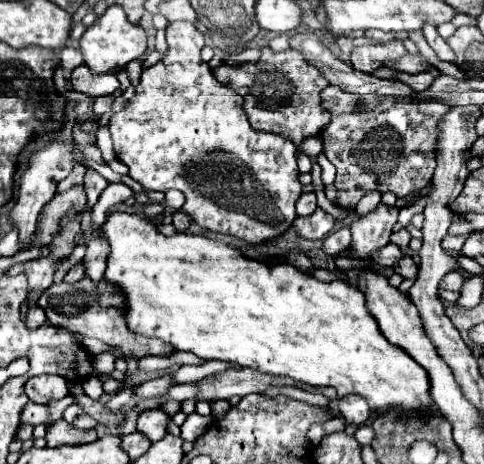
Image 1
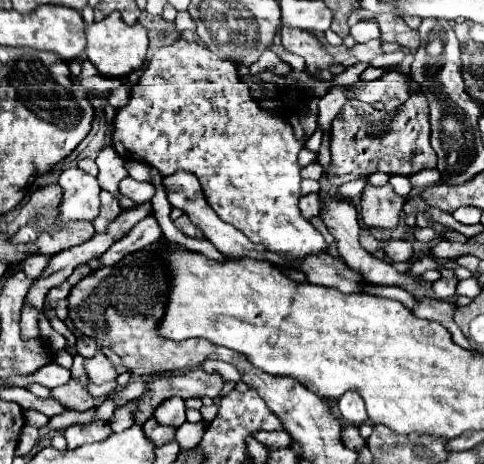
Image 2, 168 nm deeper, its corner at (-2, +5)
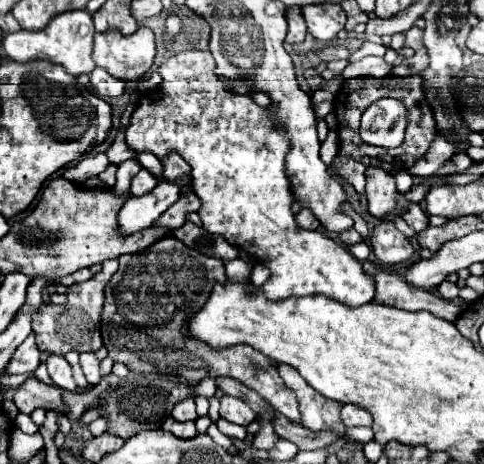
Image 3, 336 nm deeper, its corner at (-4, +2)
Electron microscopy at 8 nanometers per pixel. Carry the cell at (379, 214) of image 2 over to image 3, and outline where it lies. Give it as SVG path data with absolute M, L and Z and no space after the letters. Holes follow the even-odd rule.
M381 167L367 169L367 201L369 201L369 215L375 219L385 217L395 209L397 203L397 187L391 173L383 171Z

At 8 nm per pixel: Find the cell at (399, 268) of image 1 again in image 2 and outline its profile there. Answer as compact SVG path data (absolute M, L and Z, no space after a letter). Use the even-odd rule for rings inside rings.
M397 240L397 242L389 242L385 246L385 254L393 260L393 262L409 262L413 258L413 248L409 242Z

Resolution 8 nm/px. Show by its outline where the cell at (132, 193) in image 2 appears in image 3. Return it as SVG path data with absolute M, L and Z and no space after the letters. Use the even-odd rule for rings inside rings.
M141 169L131 181L131 195L135 195L135 197L145 195L145 193L153 191L153 187L157 187L157 183L159 183L159 179L149 169Z

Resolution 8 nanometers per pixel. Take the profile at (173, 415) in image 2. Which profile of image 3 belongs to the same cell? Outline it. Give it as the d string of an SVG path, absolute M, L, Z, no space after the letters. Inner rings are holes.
M187 397L185 401L177 403L171 415L173 415L173 419L175 419L175 421L195 421L195 419L197 419L197 411L195 411L195 397Z

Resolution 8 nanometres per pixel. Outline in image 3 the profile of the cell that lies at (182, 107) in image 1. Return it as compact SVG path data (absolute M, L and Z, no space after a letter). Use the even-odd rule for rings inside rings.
M179 51L163 61L157 73L163 77L163 83L153 93L140 97L127 129L127 145L135 151L151 151L159 159L169 151L177 151L191 165L193 191L203 201L203 207L199 209L203 227L209 233L223 235L233 247L259 259L259 263L271 271L271 277L261 287L265 297L269 301L283 301L285 297L325 295L347 307L371 303L375 297L375 285L363 271L361 261L325 233L305 231L295 223L291 213L293 193L285 175L289 135L285 129L275 127L267 109L255 105L249 95L233 95L225 91L223 81L215 75L215 59L211 53Z

